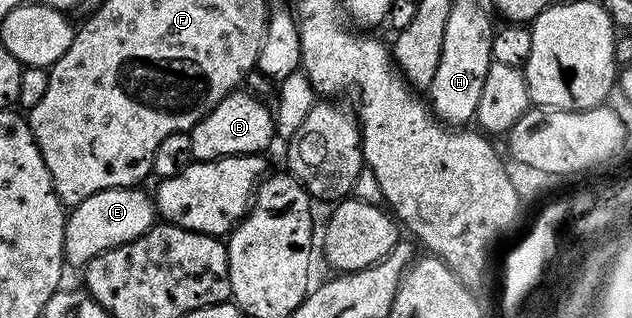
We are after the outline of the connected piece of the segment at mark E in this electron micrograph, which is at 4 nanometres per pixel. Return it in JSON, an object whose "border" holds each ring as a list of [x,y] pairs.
{"border":[[[143,187],[111,188],[90,194],[86,202],[75,205],[64,221],[64,259],[69,265],[83,266],[94,257],[111,248],[134,242],[157,223],[158,213],[153,197],[143,192]]]}

